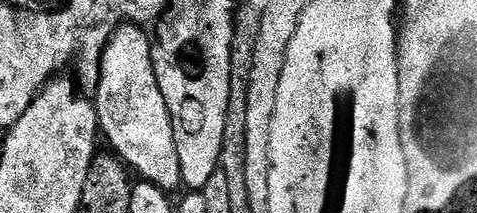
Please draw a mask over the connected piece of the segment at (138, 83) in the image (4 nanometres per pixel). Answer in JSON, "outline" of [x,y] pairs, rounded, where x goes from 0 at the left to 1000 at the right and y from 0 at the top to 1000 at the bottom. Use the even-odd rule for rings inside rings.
{"outline":[[[264,108],[254,113],[247,131],[237,141],[231,211],[218,239],[214,329],[201,385],[205,596],[218,662],[224,662],[241,700],[237,714],[275,798],[281,789],[291,812],[287,826],[296,845],[308,850],[312,869],[325,869],[329,887],[358,897],[356,887],[375,883],[382,869],[377,746],[369,728],[369,671],[365,667],[356,526],[344,484],[344,446],[327,390],[323,300],[314,254],[319,192],[310,164],[306,174],[304,155],[308,150],[300,131]]]}

